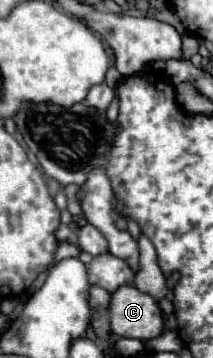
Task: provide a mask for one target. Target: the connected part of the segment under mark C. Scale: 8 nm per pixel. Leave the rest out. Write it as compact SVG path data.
M121 286L111 294L111 332L119 338L153 340L163 332L163 312L155 298L135 286Z

